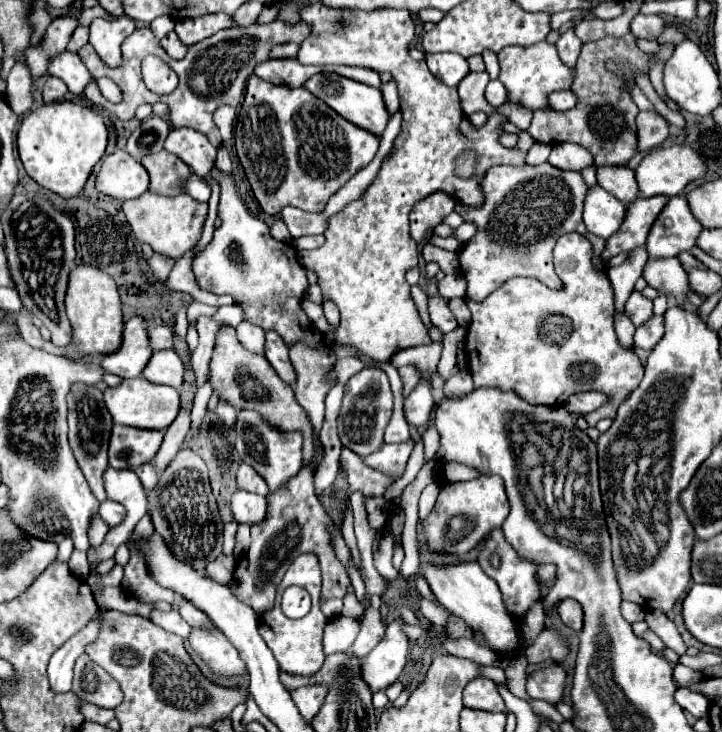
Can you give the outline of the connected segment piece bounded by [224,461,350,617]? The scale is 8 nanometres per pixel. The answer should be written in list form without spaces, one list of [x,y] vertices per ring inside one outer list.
[[[314,461],[308,465],[302,465],[298,475],[294,475],[284,487],[280,487],[274,493],[266,495],[268,501],[268,513],[266,519],[260,525],[252,525],[252,545],[250,551],[246,551],[234,569],[232,581],[224,583],[232,595],[236,595],[242,603],[250,605],[258,617],[268,613],[274,607],[274,595],[276,587],[280,583],[280,577],[284,577],[286,569],[290,567],[292,559],[302,553],[314,553],[320,559],[322,565],[322,599],[336,599],[344,597],[346,587],[350,585],[350,577],[344,569],[344,565],[336,559],[330,535],[326,533],[326,525],[332,523],[332,519],[326,515],[324,507],[320,505],[316,493],[314,493]]]

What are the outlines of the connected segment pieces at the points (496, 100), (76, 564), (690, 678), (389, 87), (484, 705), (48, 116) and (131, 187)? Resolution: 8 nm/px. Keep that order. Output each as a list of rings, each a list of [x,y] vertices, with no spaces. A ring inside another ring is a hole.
[[[490,81],[488,87],[486,87],[486,101],[492,105],[492,107],[500,107],[504,105],[508,99],[508,93],[506,93],[506,87],[500,83],[500,81]]]
[[[76,549],[68,561],[69,568],[73,575],[79,579],[86,579],[89,575],[89,563],[86,552],[81,552]]]
[[[676,665],[674,667],[674,681],[676,681],[678,687],[696,685],[696,681],[700,683],[700,679],[702,679],[702,673],[700,671],[694,671],[694,669],[686,667],[686,665]]]
[[[390,81],[390,83],[384,83],[382,85],[384,91],[384,97],[386,97],[386,109],[390,113],[390,117],[394,117],[394,113],[398,111],[398,93],[396,93],[396,83]]]
[[[476,677],[464,687],[464,707],[482,711],[506,711],[502,697],[496,691],[494,681],[486,677]]]
[[[72,101],[46,103],[28,113],[18,129],[18,153],[26,173],[44,189],[58,193],[64,199],[76,197],[88,181],[94,165],[104,155],[108,131],[100,115],[90,107]]]
[[[118,149],[112,155],[104,157],[102,167],[96,175],[96,189],[120,201],[136,199],[148,191],[148,173],[136,159]]]

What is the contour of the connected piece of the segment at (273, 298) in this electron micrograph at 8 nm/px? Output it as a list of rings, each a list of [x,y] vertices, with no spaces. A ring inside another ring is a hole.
[[[216,169],[210,173],[222,187],[218,217],[222,225],[214,231],[214,239],[194,259],[194,275],[204,291],[214,295],[230,295],[234,305],[242,307],[244,321],[260,325],[264,331],[276,331],[288,347],[304,343],[312,349],[326,349],[324,333],[306,317],[300,307],[308,289],[306,271],[298,261],[294,245],[276,241],[270,235],[270,227],[248,213],[242,199],[234,191],[232,175],[220,175]]]

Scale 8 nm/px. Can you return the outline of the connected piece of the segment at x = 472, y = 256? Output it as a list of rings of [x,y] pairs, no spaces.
[[[542,163],[536,167],[530,165],[522,165],[522,167],[490,167],[482,181],[480,181],[482,193],[484,193],[484,203],[478,207],[470,207],[464,205],[460,201],[456,201],[454,211],[468,223],[474,223],[478,227],[476,235],[460,249],[458,253],[458,261],[460,261],[460,273],[464,275],[468,287],[466,287],[466,297],[472,301],[484,301],[492,291],[496,291],[504,281],[512,279],[512,277],[536,277],[538,281],[542,281],[544,285],[556,289],[560,287],[560,279],[554,273],[554,265],[552,265],[552,251],[554,245],[558,241],[560,235],[564,233],[580,233],[584,235],[592,247],[594,247],[594,255],[598,257],[604,249],[604,239],[592,235],[584,221],[582,221],[582,201],[584,201],[584,193],[588,191],[588,185],[584,183],[582,175],[578,171],[562,171],[552,167],[550,163]]]

